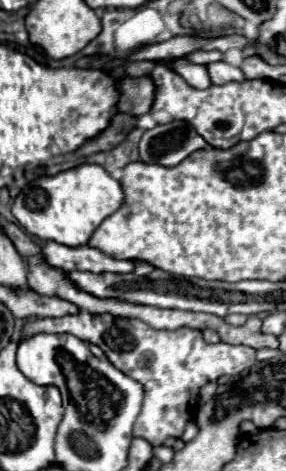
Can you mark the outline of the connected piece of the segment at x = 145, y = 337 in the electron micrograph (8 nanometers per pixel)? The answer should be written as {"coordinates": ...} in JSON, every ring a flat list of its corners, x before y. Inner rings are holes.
{"coordinates":[[78,311,76,315,64,315,58,319,26,321,20,331,20,343,38,333,70,333,84,343,98,345,116,369,142,383,144,403,134,423,134,437,148,439,152,445,162,445,168,437,180,437,184,433,186,423,196,413,198,391,204,383,216,381,222,375,242,373,256,361,256,351,246,345,210,345,202,339,200,331,190,327,160,331,140,319,124,319,110,313,94,315,88,311]]}

